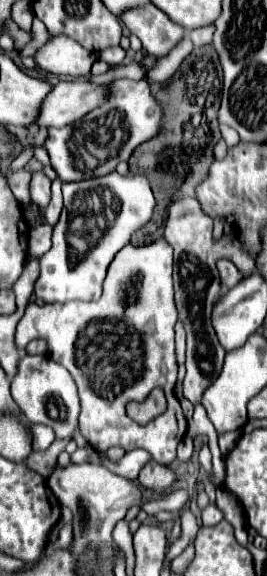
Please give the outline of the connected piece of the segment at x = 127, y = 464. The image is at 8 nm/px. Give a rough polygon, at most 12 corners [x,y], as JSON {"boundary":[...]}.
{"boundary":[[134,449],[118,463],[108,463],[102,453],[92,455],[90,463],[112,469],[134,481],[150,459],[148,451]]}

